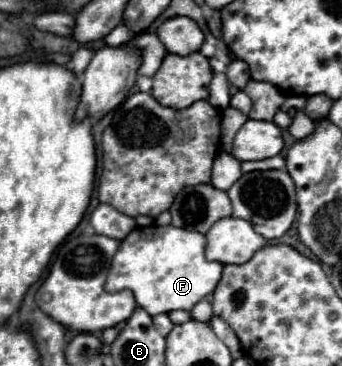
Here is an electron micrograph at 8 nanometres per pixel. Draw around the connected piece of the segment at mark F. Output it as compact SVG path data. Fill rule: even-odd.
M143 226L133 228L119 244L111 260L105 282L107 292L131 290L137 304L151 316L169 314L173 310L191 310L199 300L209 296L219 278L223 264L205 258L205 236L175 226Z

